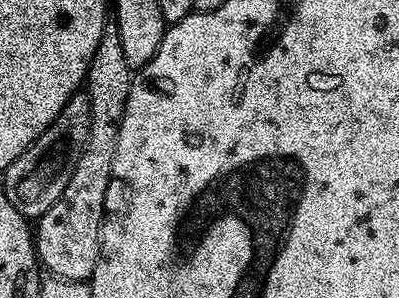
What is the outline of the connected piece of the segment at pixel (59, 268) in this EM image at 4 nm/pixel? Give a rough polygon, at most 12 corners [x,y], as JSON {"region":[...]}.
{"region":[[116,24],[87,74],[91,131],[35,225],[46,274],[88,282],[134,74]]}

